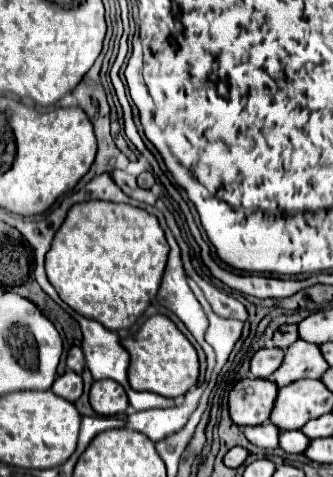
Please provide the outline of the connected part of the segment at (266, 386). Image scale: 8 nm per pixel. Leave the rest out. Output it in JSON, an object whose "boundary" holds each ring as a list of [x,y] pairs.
{"boundary":[[[245,378],[229,394],[229,414],[239,426],[257,426],[269,420],[277,398],[277,384],[265,378]]]}

